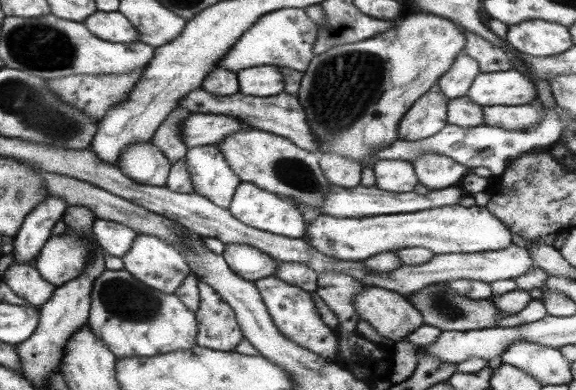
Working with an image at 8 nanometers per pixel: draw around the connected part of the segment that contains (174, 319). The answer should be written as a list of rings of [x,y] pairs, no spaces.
[[[106,270],[94,281],[87,323],[118,360],[154,357],[198,346],[196,312],[190,311],[177,295],[159,292],[125,270]]]

